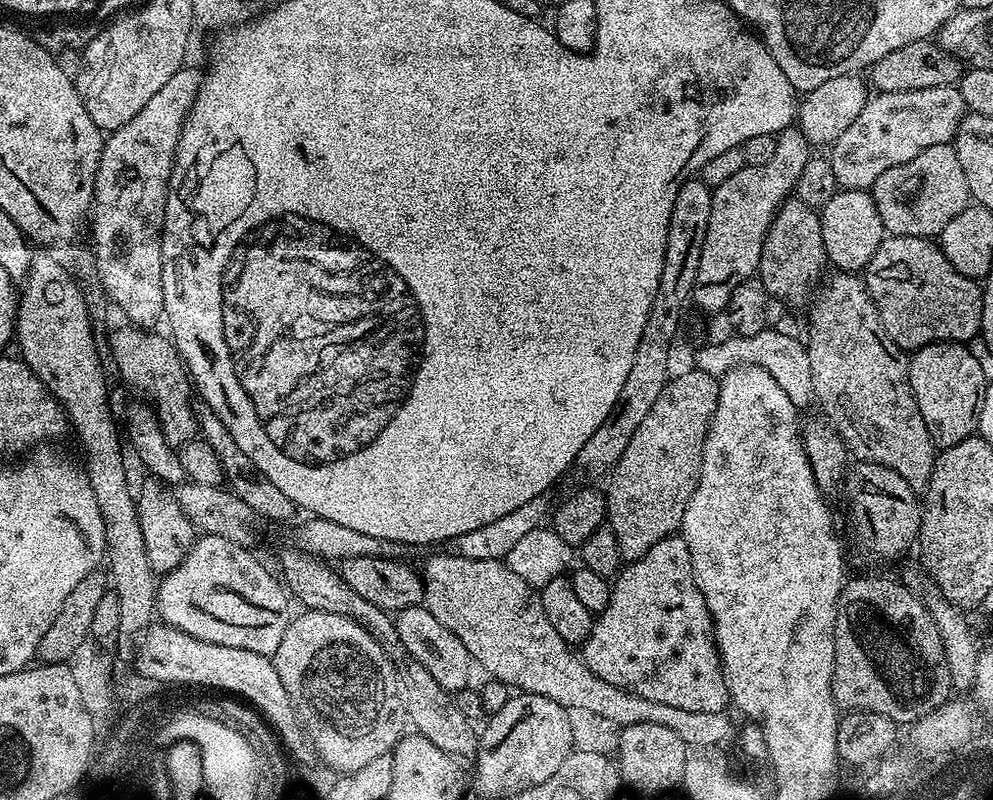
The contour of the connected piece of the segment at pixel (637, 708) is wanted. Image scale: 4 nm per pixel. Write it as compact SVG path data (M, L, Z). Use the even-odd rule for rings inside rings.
M441 554L441 556L432 556L425 562L424 568L422 567L422 575L424 578L424 603L423 607L430 610L430 614L434 614L434 618L438 618L438 622L442 622L442 626L446 626L446 630L450 630L459 640L462 642L462 646L466 646L469 656L477 665L480 664L488 671L487 675L493 679L500 680L508 687L516 689L517 691L538 693L539 696L550 698L551 701L558 702L563 708L584 708L598 716L602 716L606 721L613 726L623 728L626 726L634 725L636 723L652 723L660 724L662 726L668 726L672 730L676 731L682 736L683 740L690 748L696 748L702 750L707 744L714 744L714 742L724 742L727 740L729 743L733 743L736 738L736 728L732 726L729 718L725 713L721 712L708 712L708 711L688 711L681 710L674 706L667 706L665 703L654 702L653 699L642 698L640 695L635 695L630 691L626 691L625 688L614 686L612 683L606 682L605 679L599 679L597 675L593 674L591 670L583 663L583 661L576 655L572 654L573 649L564 643L564 639L558 634L553 626L550 625L550 620L546 617L545 607L542 606L539 591L528 585L520 576L514 574L512 570L502 560L487 560L486 562L477 562L474 558L458 558L457 556L449 556L447 554Z

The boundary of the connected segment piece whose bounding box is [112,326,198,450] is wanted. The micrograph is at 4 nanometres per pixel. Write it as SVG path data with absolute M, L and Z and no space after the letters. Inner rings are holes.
M124 326L112 336L112 360L124 380L133 380L142 391L149 392L156 399L154 411L160 421L160 432L175 449L186 442L197 439L198 423L194 400L194 388L190 383L187 368L176 349L175 343L167 335L159 336L159 331L135 326Z

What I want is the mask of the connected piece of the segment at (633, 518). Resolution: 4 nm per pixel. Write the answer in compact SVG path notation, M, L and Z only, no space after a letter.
M693 367L665 384L650 414L634 430L622 458L610 470L606 487L606 520L616 536L620 559L642 558L654 542L680 532L686 506L698 486L702 454L712 415L718 402L720 381Z

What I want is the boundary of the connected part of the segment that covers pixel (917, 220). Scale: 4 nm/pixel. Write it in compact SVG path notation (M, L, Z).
M952 144L930 146L922 150L918 158L910 158L910 162L902 162L902 166L886 170L886 174L872 183L870 191L885 233L894 236L939 237L947 224L958 218L970 203L966 174Z

